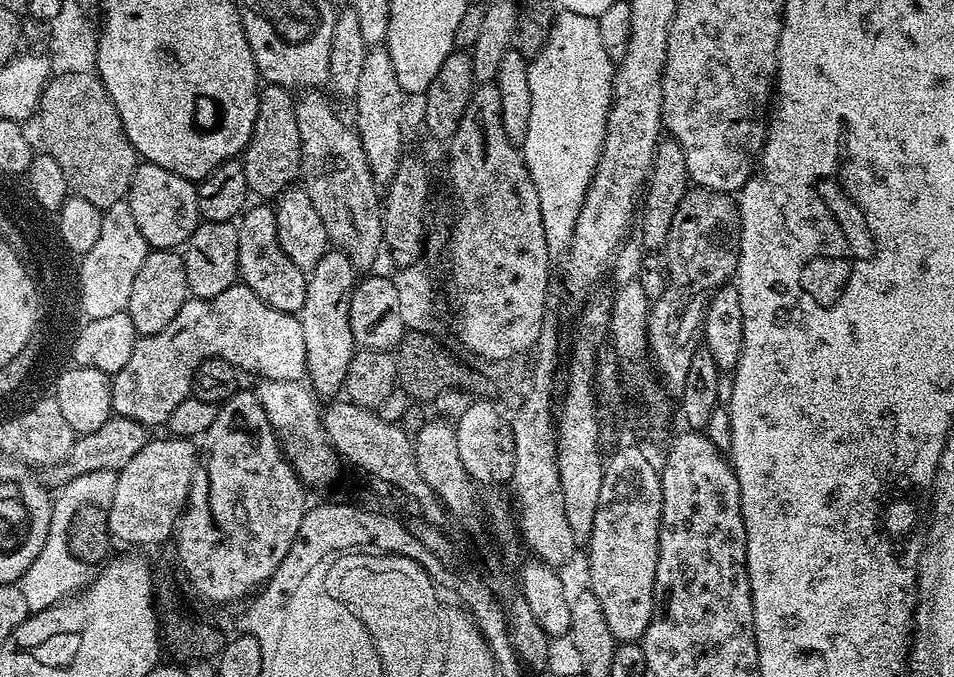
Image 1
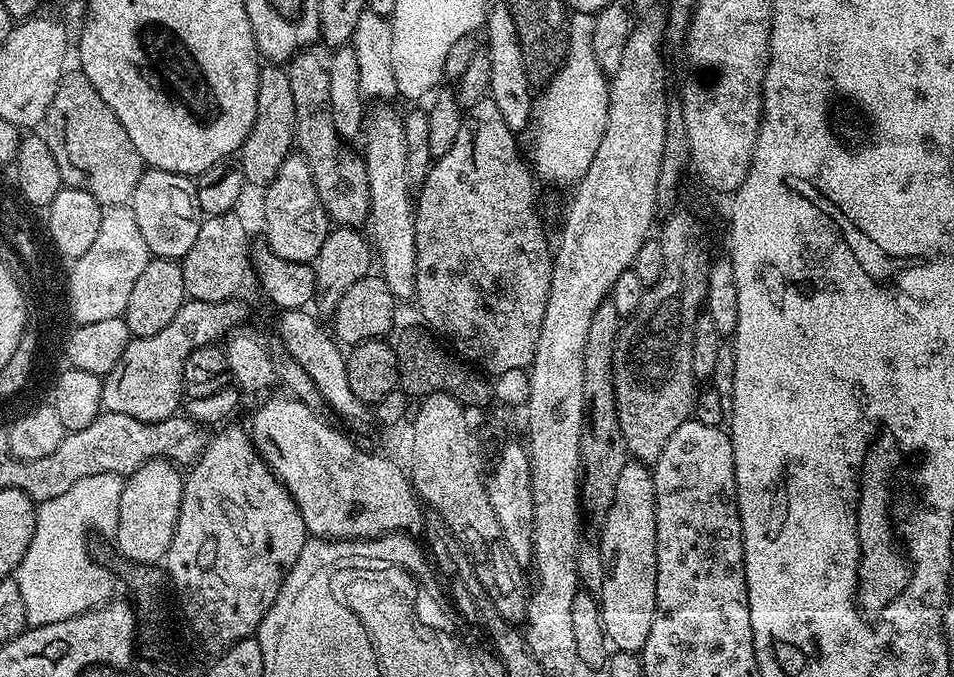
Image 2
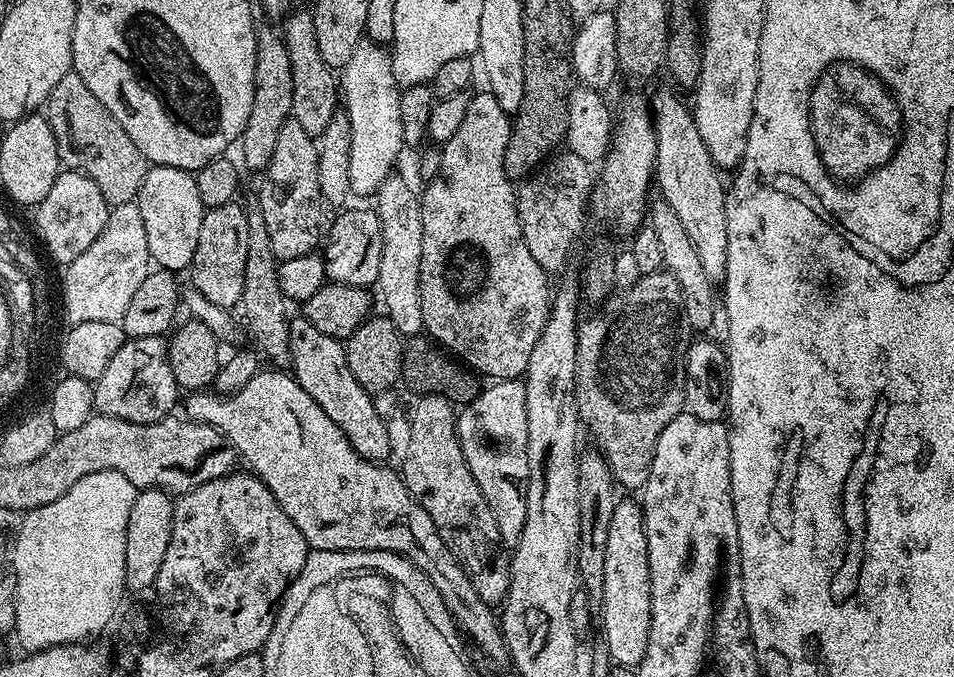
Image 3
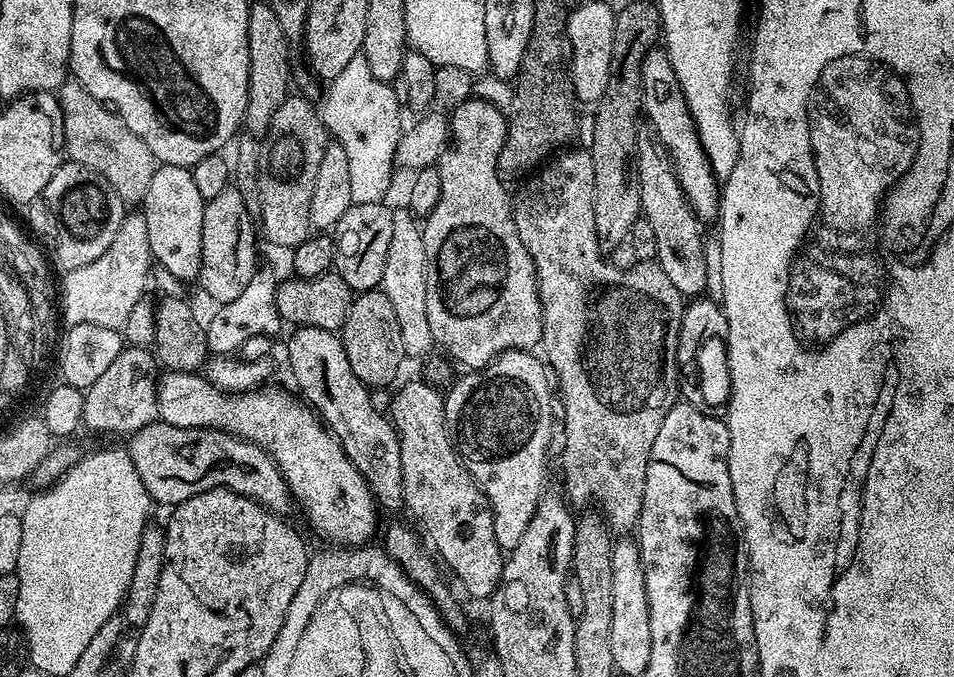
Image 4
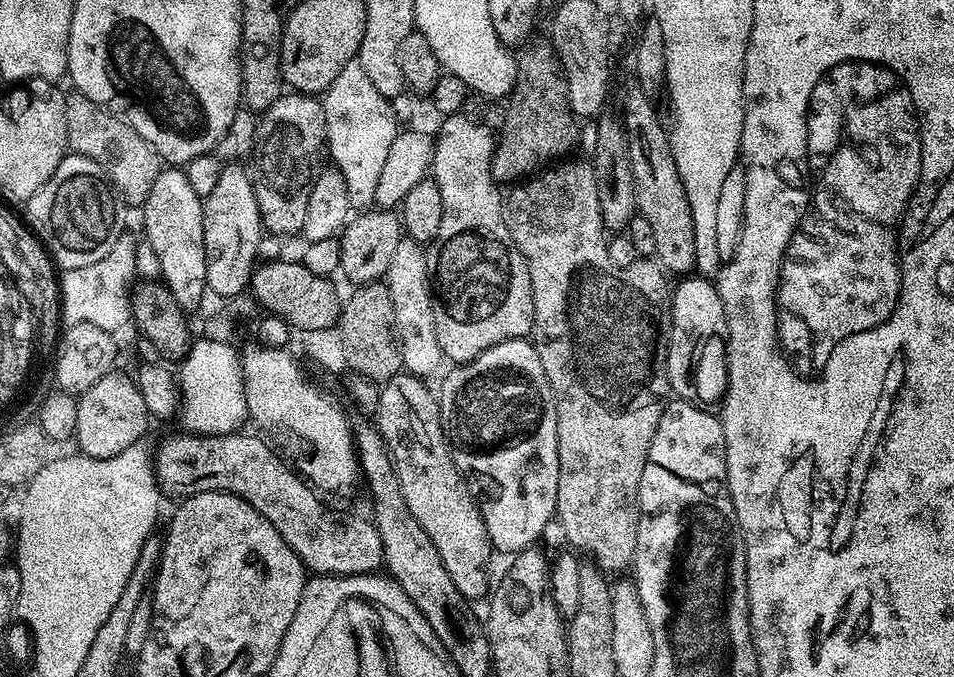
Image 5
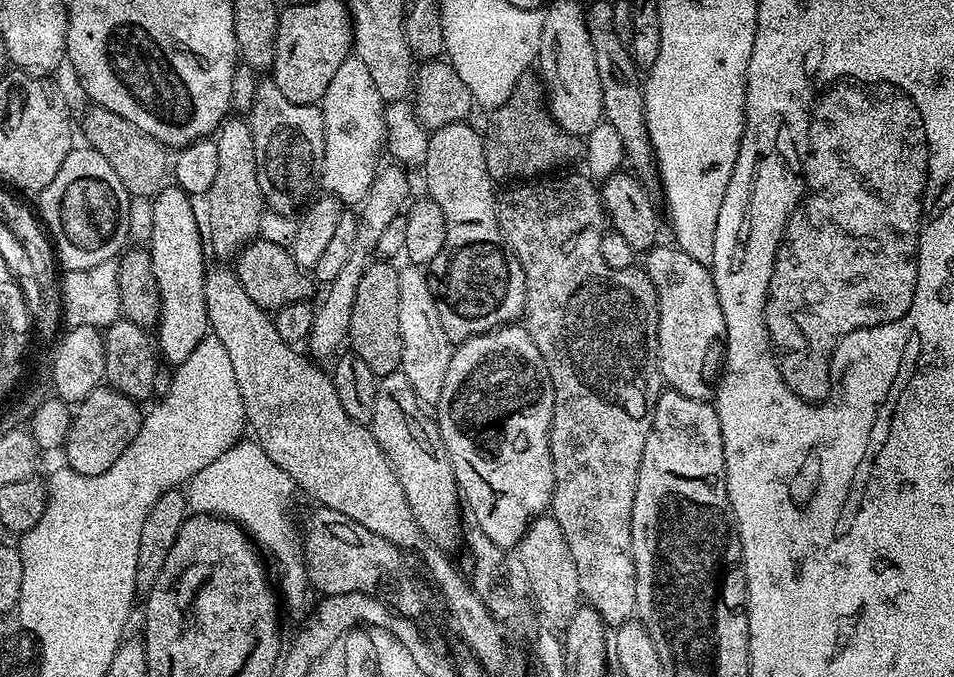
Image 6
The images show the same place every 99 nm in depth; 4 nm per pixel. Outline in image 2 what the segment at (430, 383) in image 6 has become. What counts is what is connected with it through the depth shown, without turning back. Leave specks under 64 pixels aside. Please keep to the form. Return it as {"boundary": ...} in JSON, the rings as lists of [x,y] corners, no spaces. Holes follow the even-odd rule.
{"boundary":[[[380,108],[373,116],[371,113],[366,120],[363,140],[362,159],[370,186],[366,232],[378,257],[379,275],[383,276],[386,286],[390,286],[397,301],[411,301],[416,294],[416,209],[413,191],[408,190],[406,130],[401,113],[396,113],[392,108]]]}

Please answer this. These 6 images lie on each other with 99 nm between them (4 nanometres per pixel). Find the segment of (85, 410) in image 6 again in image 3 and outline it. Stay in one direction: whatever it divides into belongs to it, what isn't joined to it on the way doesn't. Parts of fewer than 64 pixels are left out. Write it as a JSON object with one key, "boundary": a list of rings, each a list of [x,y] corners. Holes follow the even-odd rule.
{"boundary":[[[154,338],[125,339],[122,350],[114,354],[110,366],[94,381],[94,409],[101,416],[122,418],[135,424],[153,424],[173,415],[178,408],[178,389],[174,370],[168,361],[168,340]]]}

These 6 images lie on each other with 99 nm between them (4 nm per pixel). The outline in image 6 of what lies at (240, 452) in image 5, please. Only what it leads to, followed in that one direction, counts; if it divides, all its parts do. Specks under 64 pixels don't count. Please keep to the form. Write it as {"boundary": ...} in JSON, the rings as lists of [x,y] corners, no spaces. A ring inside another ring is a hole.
{"boundary":[[[317,507],[316,513],[302,524],[302,547],[304,549],[304,565],[308,567],[308,580],[313,589],[324,596],[338,594],[366,594],[370,598],[387,604],[397,616],[417,618],[424,612],[424,592],[418,581],[412,577],[408,569],[405,553],[395,548],[386,538],[366,530],[366,526],[358,526],[346,514],[338,510]]]}

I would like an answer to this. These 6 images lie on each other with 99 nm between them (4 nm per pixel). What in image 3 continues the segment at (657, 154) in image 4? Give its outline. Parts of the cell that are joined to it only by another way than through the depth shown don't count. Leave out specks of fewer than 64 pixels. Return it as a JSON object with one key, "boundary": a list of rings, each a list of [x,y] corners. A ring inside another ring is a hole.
{"boundary":[[[657,199],[650,208],[650,226],[658,234],[662,242],[662,258],[664,268],[676,279],[682,290],[682,306],[684,307],[684,323],[696,334],[704,334],[712,324],[712,319],[718,316],[718,288],[710,278],[706,278],[706,269],[702,266],[702,258],[698,258],[698,250],[686,234],[686,226],[681,219],[663,200]]]}

